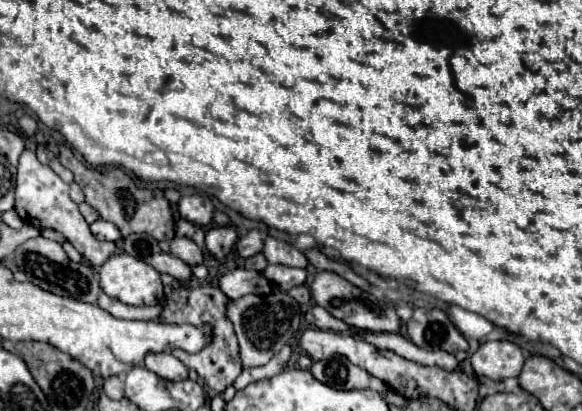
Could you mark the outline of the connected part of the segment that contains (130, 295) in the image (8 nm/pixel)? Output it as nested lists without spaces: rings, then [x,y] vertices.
[[[124,251],[110,255],[102,265],[100,287],[126,305],[156,305],[164,299],[160,273]]]

